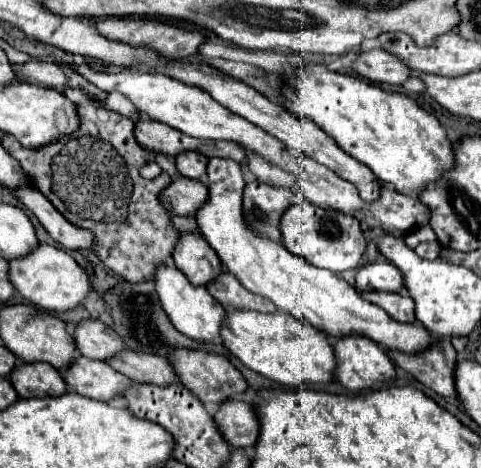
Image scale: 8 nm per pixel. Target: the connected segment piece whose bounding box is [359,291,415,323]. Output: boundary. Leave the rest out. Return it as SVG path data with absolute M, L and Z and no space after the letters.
M363 291L359 293L369 303L385 309L393 319L401 323L411 323L415 319L413 315L413 303L407 299L405 293L383 293L383 291Z

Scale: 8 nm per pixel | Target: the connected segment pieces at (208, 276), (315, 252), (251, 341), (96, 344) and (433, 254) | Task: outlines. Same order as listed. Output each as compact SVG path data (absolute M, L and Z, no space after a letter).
M181 233L173 251L175 267L181 269L193 285L205 285L213 281L223 269L217 253L209 243L193 233Z
M307 199L293 203L281 215L281 243L293 255L305 259L315 267L329 269L333 273L357 269L361 265L361 255L367 249L363 227L355 217L335 209L323 209L319 205L313 205Z
M247 309L227 311L227 319L221 325L223 345L241 361L245 367L261 373L263 377L287 385L287 387L305 387L313 383L327 383L333 379L335 357L333 345L327 335L309 325L303 319L297 319L289 313L257 313Z
M99 319L79 321L73 333L73 343L83 357L99 361L105 361L105 357L113 357L113 353L125 349L123 341L115 337L113 329Z
M431 241L431 243L421 243L421 245L417 245L415 247L415 253L419 255L419 257L425 257L425 259L437 259L439 257L439 251L441 249L441 245L437 243L437 241Z

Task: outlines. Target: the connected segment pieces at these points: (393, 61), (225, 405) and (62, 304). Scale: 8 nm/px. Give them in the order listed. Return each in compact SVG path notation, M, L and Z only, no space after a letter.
M385 49L363 51L355 61L353 69L373 83L403 85L411 77L411 69L399 57L391 55Z
M227 399L219 405L213 421L231 447L251 447L255 445L259 425L253 407L245 401Z
M37 245L31 253L9 261L9 281L19 295L45 311L69 311L83 303L91 291L87 273L71 255L53 245Z

